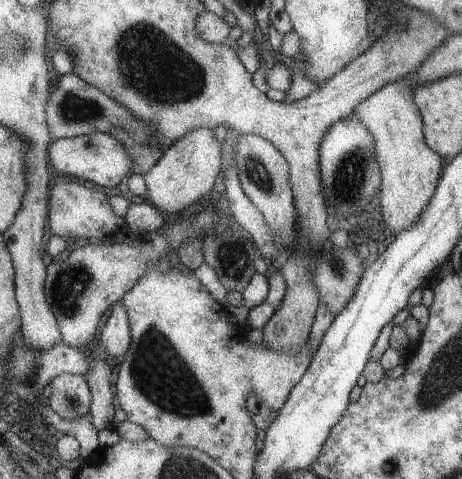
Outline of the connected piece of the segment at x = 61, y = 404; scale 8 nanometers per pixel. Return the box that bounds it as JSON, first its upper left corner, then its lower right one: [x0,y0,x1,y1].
[50,373,90,420]

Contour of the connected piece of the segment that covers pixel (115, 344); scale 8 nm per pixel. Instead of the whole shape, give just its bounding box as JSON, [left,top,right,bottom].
[99,301,130,356]

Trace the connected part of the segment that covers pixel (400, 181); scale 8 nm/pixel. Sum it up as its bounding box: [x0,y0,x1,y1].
[351,76,444,236]

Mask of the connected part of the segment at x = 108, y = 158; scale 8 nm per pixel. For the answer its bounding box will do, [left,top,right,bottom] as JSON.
[48,131,133,188]

